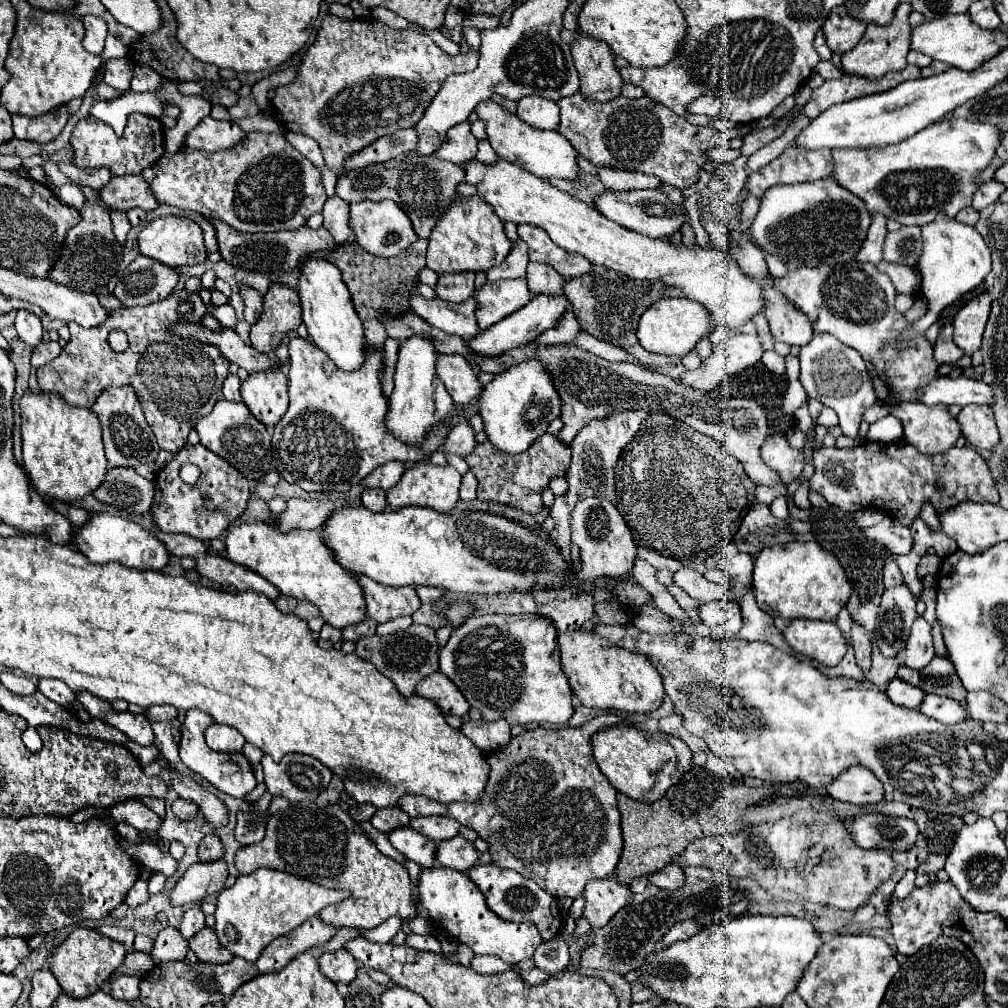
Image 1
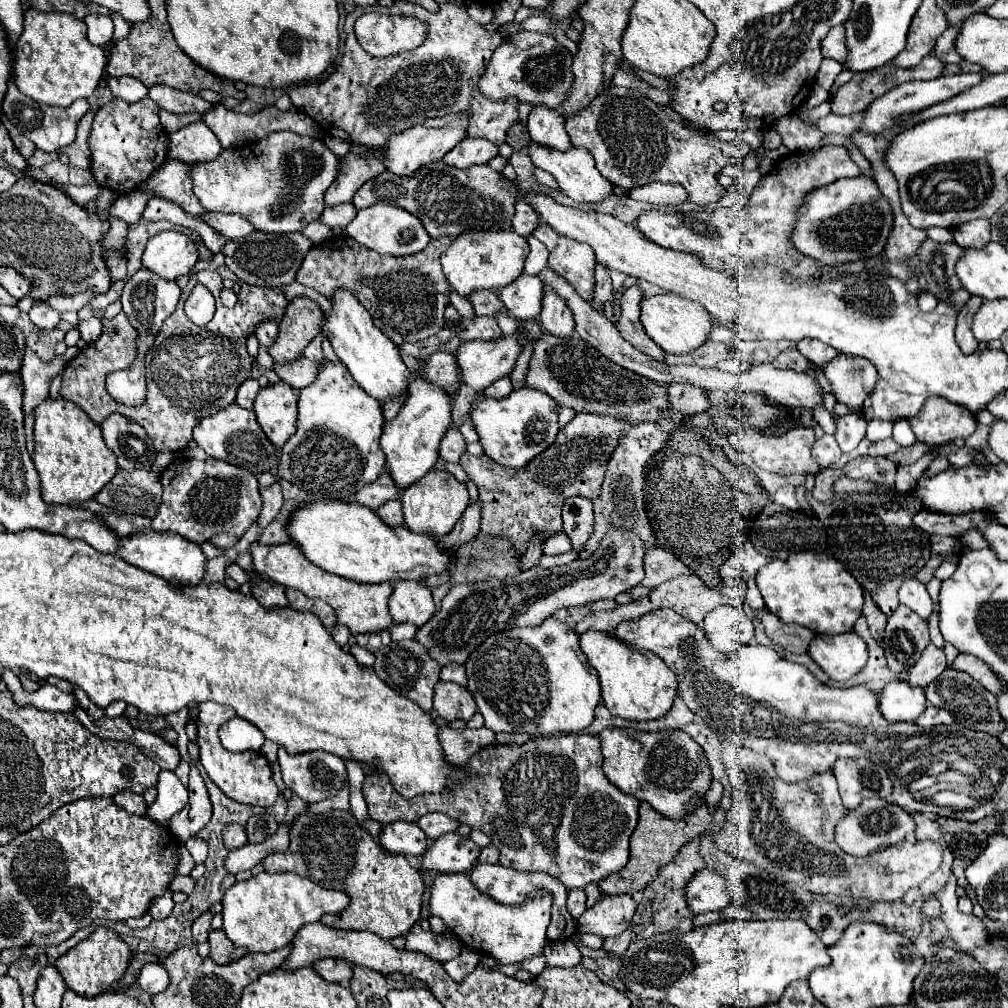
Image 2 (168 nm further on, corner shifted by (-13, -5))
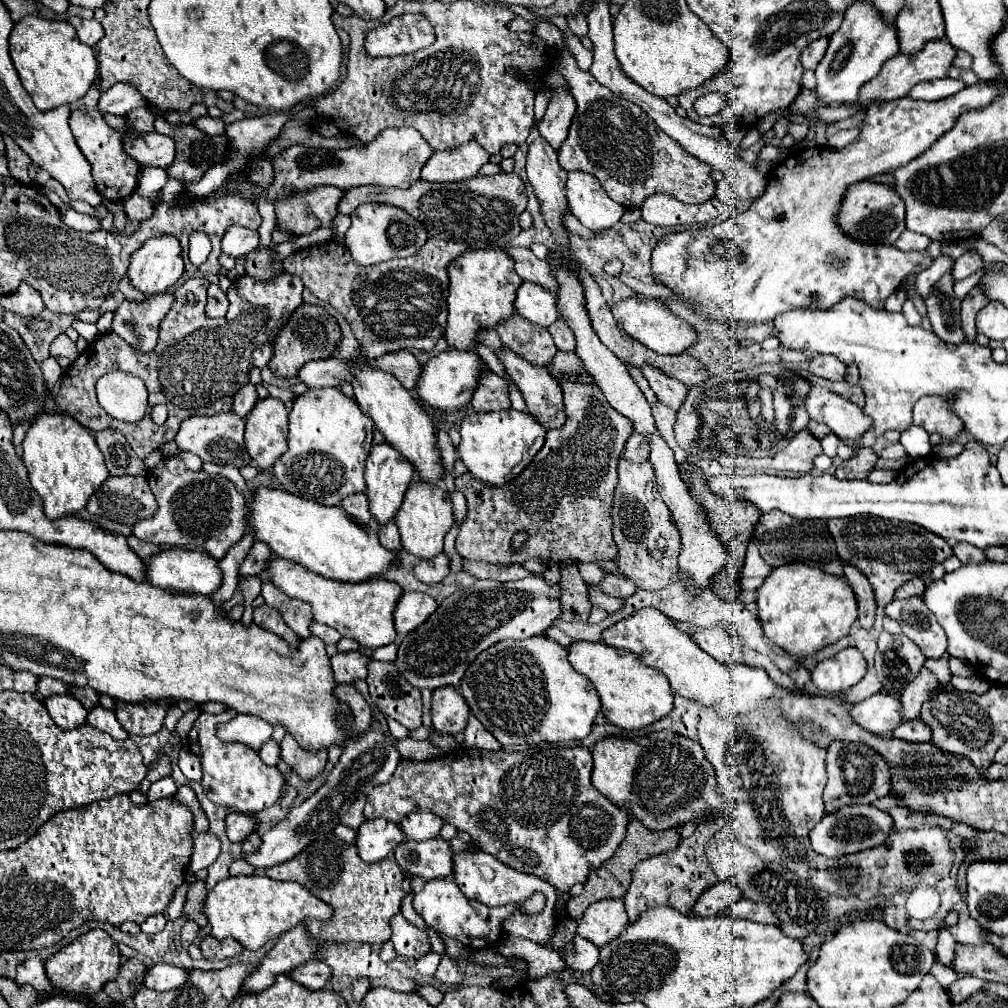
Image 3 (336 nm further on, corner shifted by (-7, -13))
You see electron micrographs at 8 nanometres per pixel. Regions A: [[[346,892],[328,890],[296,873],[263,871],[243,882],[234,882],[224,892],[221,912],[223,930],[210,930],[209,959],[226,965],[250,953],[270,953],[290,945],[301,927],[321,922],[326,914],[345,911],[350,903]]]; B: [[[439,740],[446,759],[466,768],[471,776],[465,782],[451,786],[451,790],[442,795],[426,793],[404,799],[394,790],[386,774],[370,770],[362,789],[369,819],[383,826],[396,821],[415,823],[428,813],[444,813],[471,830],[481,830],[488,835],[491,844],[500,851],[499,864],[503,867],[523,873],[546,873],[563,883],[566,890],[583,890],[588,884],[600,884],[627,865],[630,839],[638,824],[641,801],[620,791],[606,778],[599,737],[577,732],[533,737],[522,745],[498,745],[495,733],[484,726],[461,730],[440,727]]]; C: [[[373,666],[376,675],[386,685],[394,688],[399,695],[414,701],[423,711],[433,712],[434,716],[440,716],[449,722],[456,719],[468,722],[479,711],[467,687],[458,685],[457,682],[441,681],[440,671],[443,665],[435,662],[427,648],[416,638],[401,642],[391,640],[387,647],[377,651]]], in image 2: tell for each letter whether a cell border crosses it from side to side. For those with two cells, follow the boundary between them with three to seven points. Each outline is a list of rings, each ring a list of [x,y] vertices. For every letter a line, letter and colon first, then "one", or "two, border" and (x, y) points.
A: two, border (222, 930), (235, 946), (243, 946), (249, 951)
B: two, border (497, 744), (490, 744), (478, 749), (462, 765)
C: two, border (440, 680), (433, 687), (433, 711)

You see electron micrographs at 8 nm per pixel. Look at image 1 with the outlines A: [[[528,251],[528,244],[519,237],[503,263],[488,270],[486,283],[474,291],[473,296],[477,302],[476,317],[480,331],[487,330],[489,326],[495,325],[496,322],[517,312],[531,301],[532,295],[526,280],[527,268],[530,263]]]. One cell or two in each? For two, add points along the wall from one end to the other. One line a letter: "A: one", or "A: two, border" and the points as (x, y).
A: two, border (525, 279), (505, 278), (486, 283)

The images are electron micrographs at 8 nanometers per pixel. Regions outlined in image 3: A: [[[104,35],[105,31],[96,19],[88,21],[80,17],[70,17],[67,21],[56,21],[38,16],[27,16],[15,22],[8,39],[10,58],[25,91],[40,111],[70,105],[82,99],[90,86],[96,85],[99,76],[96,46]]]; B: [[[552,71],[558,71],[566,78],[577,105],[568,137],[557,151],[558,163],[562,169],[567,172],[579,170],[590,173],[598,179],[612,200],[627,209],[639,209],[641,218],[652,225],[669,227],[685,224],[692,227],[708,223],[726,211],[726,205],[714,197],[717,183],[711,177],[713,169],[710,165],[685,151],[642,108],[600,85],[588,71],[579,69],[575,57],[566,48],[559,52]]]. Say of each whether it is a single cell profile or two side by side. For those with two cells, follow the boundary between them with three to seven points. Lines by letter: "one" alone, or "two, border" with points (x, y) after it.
A: two, border (67, 21), (82, 42), (95, 48)
B: two, border (714, 197), (699, 203), (687, 203), (669, 194), (654, 193), (644, 200), (640, 209)

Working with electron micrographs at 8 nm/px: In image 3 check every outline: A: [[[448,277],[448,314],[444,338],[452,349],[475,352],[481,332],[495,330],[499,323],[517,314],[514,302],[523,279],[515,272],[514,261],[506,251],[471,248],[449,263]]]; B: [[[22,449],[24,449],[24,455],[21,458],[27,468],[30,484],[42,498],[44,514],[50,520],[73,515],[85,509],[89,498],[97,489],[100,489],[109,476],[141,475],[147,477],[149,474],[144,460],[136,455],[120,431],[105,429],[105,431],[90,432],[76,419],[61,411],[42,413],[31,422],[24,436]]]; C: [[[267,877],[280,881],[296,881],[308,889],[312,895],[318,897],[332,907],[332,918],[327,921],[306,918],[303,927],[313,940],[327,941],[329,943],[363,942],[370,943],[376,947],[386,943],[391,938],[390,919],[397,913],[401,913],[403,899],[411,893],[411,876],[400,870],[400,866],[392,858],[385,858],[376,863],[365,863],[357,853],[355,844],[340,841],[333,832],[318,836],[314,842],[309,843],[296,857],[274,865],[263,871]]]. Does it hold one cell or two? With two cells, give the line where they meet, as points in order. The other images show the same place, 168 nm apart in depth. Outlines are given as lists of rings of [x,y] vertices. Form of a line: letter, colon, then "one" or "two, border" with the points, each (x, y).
A: one
B: two, border (93, 432), (95, 443), (102, 453), (109, 475)
C: one

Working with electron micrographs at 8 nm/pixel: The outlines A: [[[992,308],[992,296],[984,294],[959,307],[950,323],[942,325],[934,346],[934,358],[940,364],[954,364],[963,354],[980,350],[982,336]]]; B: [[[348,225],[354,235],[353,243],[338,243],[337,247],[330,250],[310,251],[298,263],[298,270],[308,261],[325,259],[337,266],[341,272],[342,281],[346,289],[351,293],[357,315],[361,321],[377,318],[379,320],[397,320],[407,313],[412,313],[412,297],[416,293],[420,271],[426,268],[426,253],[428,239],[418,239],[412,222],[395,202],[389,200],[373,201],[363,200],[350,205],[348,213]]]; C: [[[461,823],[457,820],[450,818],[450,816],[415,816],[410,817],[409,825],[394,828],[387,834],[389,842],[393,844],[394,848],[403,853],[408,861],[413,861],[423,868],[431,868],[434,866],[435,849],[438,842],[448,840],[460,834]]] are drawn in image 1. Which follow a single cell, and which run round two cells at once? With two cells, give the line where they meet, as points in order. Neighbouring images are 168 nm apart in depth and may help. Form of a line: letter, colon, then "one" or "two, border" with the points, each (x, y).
A: two, border (951, 321), (953, 326), (952, 340), (963, 353)
B: two, border (417, 240), (403, 252), (391, 257), (374, 255), (354, 241)
C: two, border (408, 825), (424, 836), (430, 837), (436, 843)

